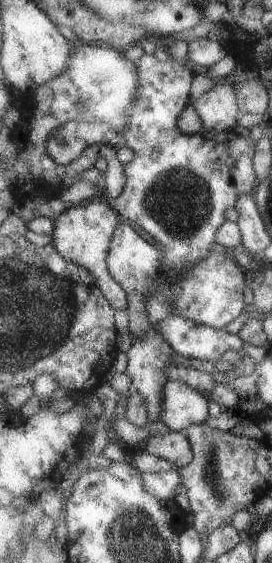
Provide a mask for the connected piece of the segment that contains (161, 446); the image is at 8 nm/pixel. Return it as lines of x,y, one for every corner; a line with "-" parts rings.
185,430
150,436
141,447
149,454
169,461
178,468
185,468
193,460
193,449

